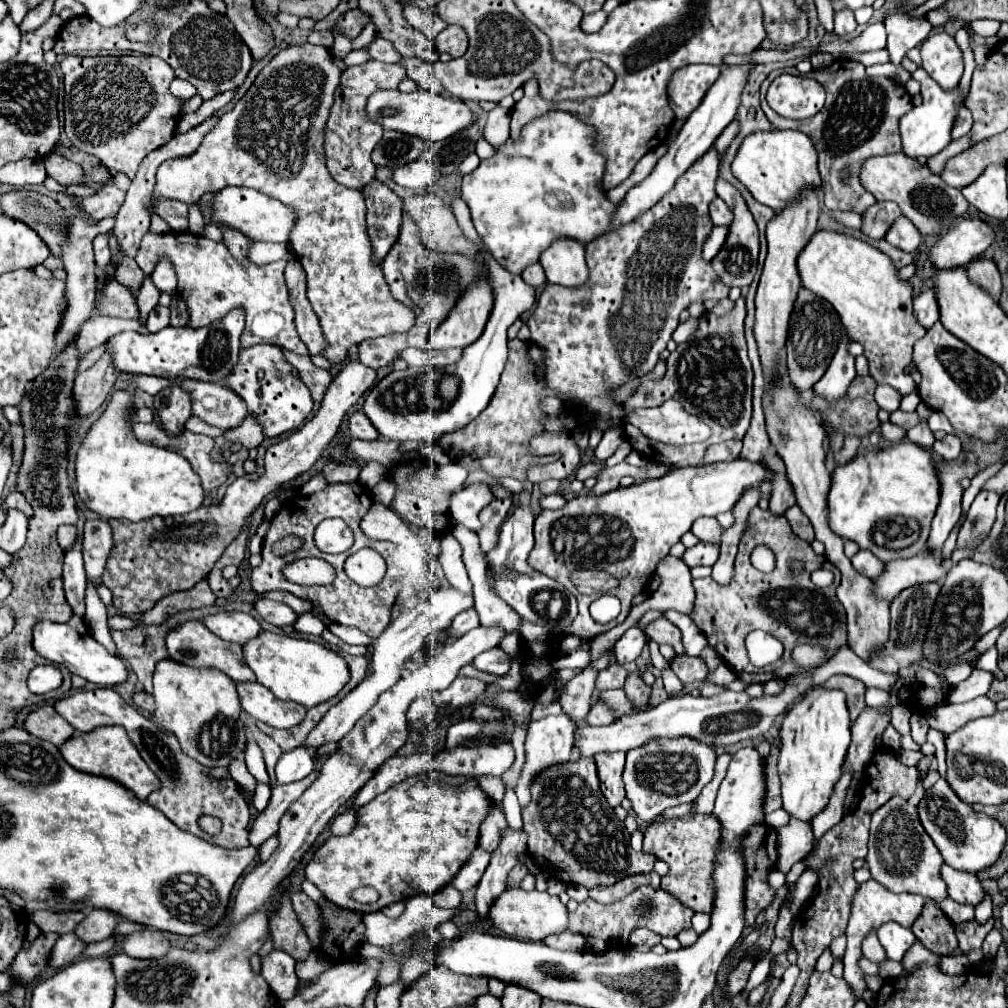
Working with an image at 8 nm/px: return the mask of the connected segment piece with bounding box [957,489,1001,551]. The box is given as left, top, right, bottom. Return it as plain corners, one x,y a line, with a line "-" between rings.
981,489
971,503
971,509
967,513
965,523
959,529
957,537
957,549
977,549
977,543
989,535
993,523
995,523
995,511
999,505
999,495
995,491

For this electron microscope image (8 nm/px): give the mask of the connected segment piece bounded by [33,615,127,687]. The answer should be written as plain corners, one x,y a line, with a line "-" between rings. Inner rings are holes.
77,615
71,617
67,623
51,623
51,621
41,621
35,625
33,629
33,647
35,651
57,663
57,665
65,665
73,675
79,675
83,677
85,681
93,683
93,685
99,685
99,687
115,687
115,685
121,685
127,681
127,667
125,663
109,653
103,645
99,645
91,635
89,635
89,629
85,625
83,619
79,619

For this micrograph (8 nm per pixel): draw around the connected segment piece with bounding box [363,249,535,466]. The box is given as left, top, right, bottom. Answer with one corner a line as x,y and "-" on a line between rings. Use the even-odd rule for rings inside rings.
481,249
481,255
489,267
489,279
495,293
495,305
483,335
473,345
465,347
461,361
453,365
441,369
409,367
405,371
393,371
369,391
363,405
365,415
383,439
423,441
418,448
420,456
437,466
447,465
451,460
441,447
426,444
426,441
437,443
445,433
463,429
489,405
507,361
507,329
535,303
535,289
531,285
527,285
519,275
503,269
485,249

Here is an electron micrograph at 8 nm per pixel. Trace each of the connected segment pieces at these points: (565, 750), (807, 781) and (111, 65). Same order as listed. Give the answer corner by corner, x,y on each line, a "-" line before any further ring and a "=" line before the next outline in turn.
559,713
559,715
547,715
539,721
531,721
529,723
529,729
527,729
527,741
525,741
525,753
527,753
527,761
525,761
525,767
523,767
523,773
519,777
519,783
517,783
517,797
519,797
519,803
525,807
529,801
531,801
531,795
529,795
529,785
533,781
533,777
551,767
551,765
557,765
561,761
569,761
569,755
571,755
571,741
569,739
575,731
575,723
571,721
571,717
567,713
=
811,689
787,713
781,727
779,779
783,809
789,813
789,817
799,821
811,821
827,807
835,783
843,775
845,755
851,741
849,727
849,711
845,695
841,691
=
67,55
61,63
65,83
65,133
77,149
99,157
109,169
135,177
139,163
147,153
163,147
175,133
181,115
181,101
169,93
173,69
159,57
121,55
121,57
73,57

